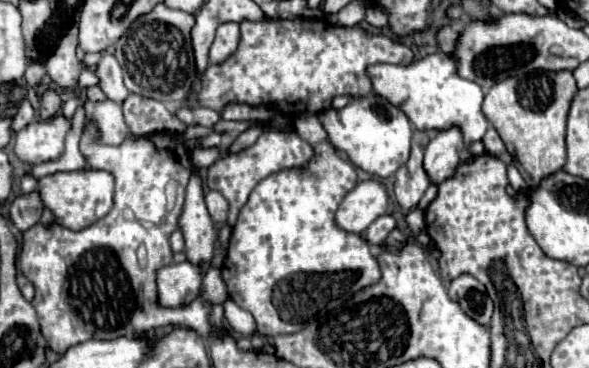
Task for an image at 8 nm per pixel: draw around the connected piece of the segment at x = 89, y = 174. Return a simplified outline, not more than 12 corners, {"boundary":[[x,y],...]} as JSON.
{"boundary":[[109,171],[39,179],[55,221],[79,231],[113,205]]}

